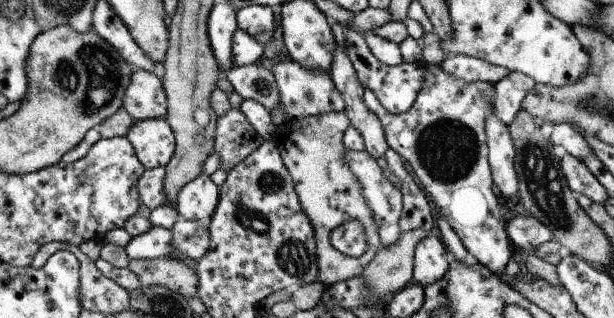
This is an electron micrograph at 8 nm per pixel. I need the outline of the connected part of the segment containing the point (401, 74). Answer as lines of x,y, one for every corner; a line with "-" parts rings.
344,28
345,51
349,59
354,63
354,69
358,72
359,80
362,81
365,89
371,90
378,97
383,106
395,115
407,112
415,102
422,82
425,80
425,69
422,64
401,63
400,65
387,66
375,58
371,52
364,34
350,28

